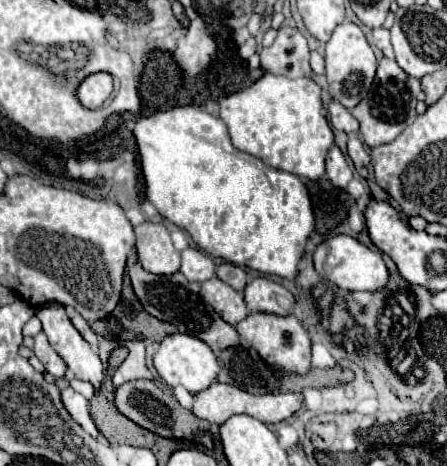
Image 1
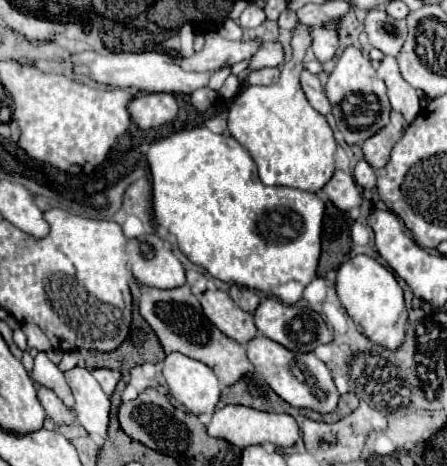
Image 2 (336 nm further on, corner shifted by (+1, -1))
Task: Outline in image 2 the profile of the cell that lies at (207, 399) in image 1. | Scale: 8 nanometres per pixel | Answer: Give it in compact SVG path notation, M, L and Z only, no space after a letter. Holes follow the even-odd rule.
M225 405L213 413L211 423L207 425L207 431L211 437L221 437L237 447L247 447L255 443L273 443L277 447L289 447L295 445L299 439L299 427L295 417L287 413L267 413L267 411L257 411L251 407L243 405Z

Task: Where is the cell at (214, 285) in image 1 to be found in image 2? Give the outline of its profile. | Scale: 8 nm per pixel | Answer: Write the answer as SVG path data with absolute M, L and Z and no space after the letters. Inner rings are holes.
M205 291L201 295L201 307L207 319L227 337L235 339L237 343L247 343L257 335L257 327L253 323L253 315L239 309L235 301L231 301L229 293L225 291Z

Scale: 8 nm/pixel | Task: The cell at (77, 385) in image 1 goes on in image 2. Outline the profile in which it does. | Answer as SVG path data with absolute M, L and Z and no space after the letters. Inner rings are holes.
M39 351L35 357L35 367L31 371L33 381L37 381L39 385L51 389L57 393L57 397L67 405L73 407L73 397L71 397L71 389L63 377L63 371L47 357L45 351Z

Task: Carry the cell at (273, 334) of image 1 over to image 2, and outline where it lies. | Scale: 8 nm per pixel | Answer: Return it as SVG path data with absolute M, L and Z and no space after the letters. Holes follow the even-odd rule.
M257 335L247 343L247 357L253 363L257 375L263 377L263 381L267 381L267 385L289 405L309 407L319 413L329 413L337 407L339 391L333 385L329 369L315 353L295 353L277 341L271 341L269 337Z

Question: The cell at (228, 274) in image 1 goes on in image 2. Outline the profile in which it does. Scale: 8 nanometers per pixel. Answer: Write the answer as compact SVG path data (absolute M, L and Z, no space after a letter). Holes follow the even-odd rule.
M231 285L229 287L229 295L231 299L243 309L243 311L249 311L253 313L259 305L259 295L247 287L239 287L239 285Z

